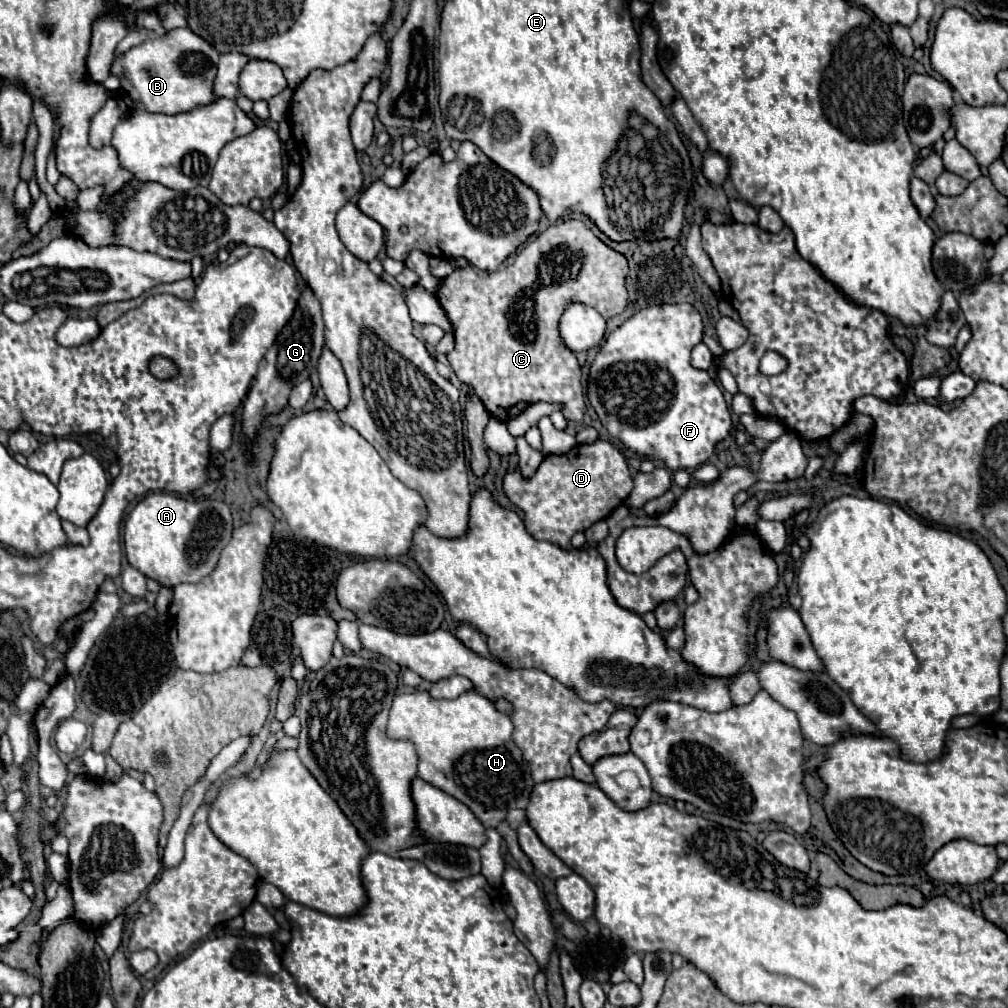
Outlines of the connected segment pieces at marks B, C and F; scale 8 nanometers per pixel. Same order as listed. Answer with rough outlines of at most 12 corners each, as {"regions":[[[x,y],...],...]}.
{"regions":[[[189,28],[145,40],[111,72],[131,108],[217,100],[219,56]],[[583,222],[437,292],[457,378],[507,422],[583,420],[565,306],[627,308],[627,260]],[[693,304],[639,310],[599,348],[611,436],[695,470],[733,428]]]}

